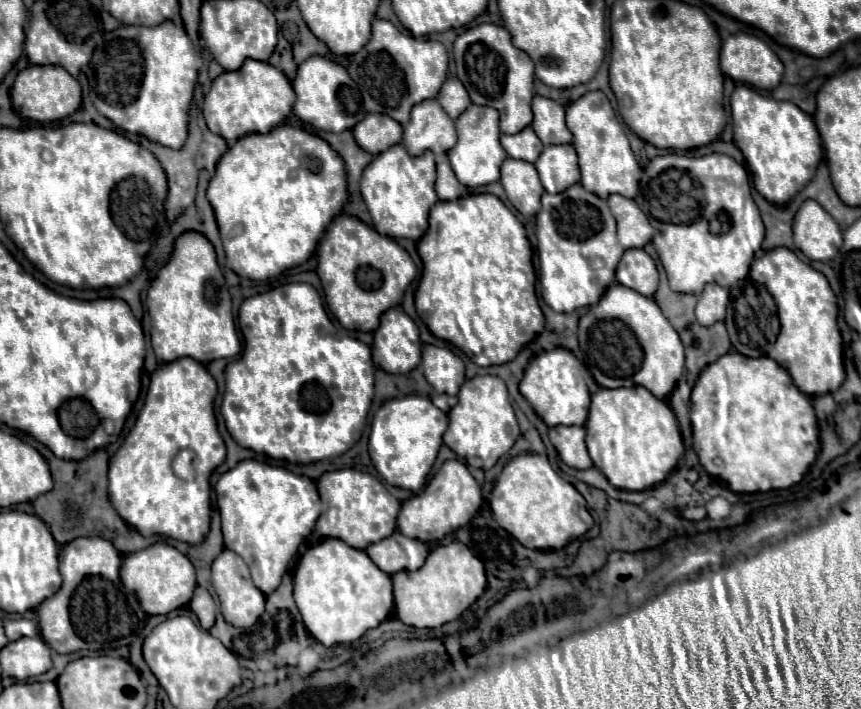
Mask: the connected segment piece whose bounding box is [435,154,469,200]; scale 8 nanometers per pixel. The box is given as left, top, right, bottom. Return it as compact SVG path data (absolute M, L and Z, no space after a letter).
M445 154L437 156L435 192L437 192L439 200L455 200L455 198L463 198L469 194L469 190L455 178L455 172L451 170L451 166L447 166Z

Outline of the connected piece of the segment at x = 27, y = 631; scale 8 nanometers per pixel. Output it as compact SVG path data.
M27 618L9 622L9 636L11 636L11 640L17 640L19 636L37 636L37 634L39 634L37 624L27 620Z

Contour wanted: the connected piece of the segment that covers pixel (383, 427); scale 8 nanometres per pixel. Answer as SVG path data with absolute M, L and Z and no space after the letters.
M413 394L387 400L373 416L369 456L387 484L419 492L425 486L427 474L433 468L433 462L441 448L441 436L445 430L447 414L433 406L433 402L427 396Z

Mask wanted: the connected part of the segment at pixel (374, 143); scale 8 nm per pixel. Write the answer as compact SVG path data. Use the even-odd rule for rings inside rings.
M369 114L363 122L353 128L355 142L361 150L369 154L381 154L403 140L403 128L399 122L383 116L383 114Z

